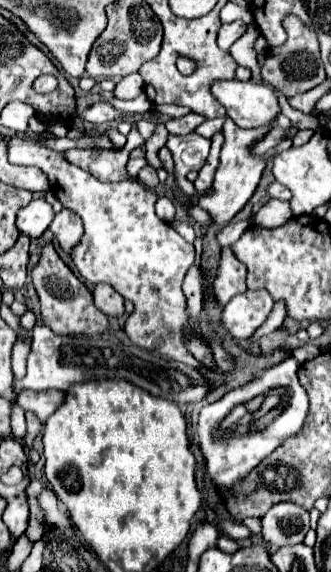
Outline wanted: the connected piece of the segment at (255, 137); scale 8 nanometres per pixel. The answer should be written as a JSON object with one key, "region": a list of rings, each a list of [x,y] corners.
{"region":[[[226,119],[222,131],[224,131],[226,139],[224,139],[222,153],[220,153],[220,165],[218,165],[218,171],[216,171],[216,177],[212,183],[214,193],[198,199],[198,205],[204,211],[208,211],[212,217],[212,223],[216,223],[216,225],[226,225],[256,191],[262,171],[266,167],[266,159],[264,159],[264,155],[254,155],[252,145],[266,137],[266,133],[270,131],[270,125],[256,127],[256,129],[242,129],[242,127],[236,127],[236,123],[232,119]]]}

